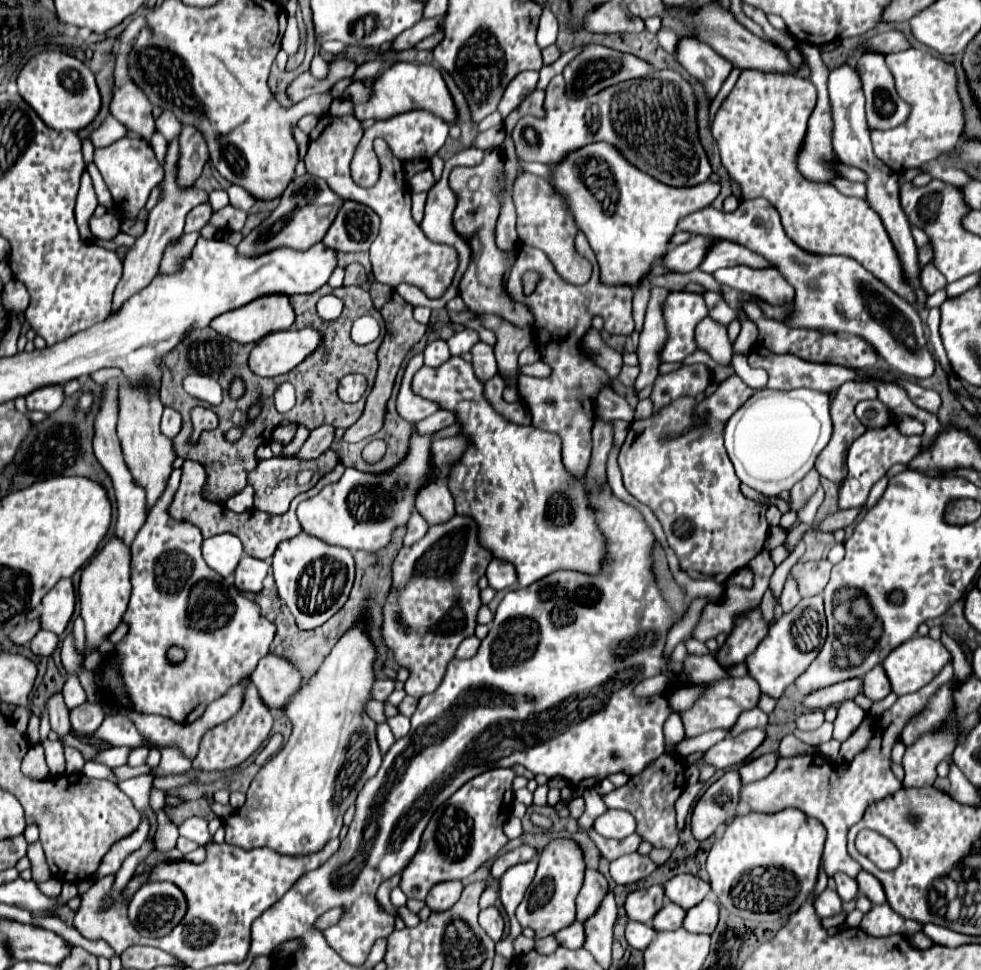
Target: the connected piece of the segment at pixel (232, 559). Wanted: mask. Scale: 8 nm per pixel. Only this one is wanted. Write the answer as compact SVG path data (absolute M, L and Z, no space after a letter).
M220 533L214 537L204 539L202 555L204 561L222 577L228 577L234 573L240 557L242 557L242 541L232 533Z

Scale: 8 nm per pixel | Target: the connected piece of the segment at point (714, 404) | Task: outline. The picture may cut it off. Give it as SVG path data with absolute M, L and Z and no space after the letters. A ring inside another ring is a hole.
M730 377L730 379L726 379L724 383L718 385L718 389L714 391L714 395L710 395L708 399L704 399L704 401L698 403L698 405L696 405L694 399L678 399L678 401L674 401L672 405L668 405L666 409L662 409L662 413L658 413L658 417L652 415L652 417L644 419L644 421L632 423L632 427L630 427L630 431L628 431L628 437L626 437L626 441L624 441L622 449L620 449L620 455L618 455L618 465L620 465L620 471L622 471L624 487L628 489L628 493L630 493L632 497L636 497L640 503L644 503L644 505L648 505L648 507L652 509L652 513L658 517L658 521L660 521L662 527L664 527L668 545L674 549L674 553L676 553L676 557L678 557L678 561L680 561L682 571L686 571L686 573L688 573L690 577L694 577L694 579L714 577L718 583L726 583L738 569L746 567L746 565L750 563L750 559L756 557L758 549L760 549L760 551L764 549L764 541L766 541L766 537L768 537L768 523L766 523L766 517L764 517L766 507L762 507L762 505L758 505L758 503L754 503L754 501L750 501L750 499L746 499L746 497L740 493L740 489L738 489L740 481L738 481L738 477L736 477L736 473L734 473L734 469L732 469L732 463L730 463L730 459L728 459L728 455L726 455L726 451L724 451L724 447L722 447L722 435L720 435L720 429L722 429L722 425L726 423L726 417L730 417L730 413L734 413L734 409L738 409L752 393L754 393L754 389L746 387L738 377ZM694 405L696 405L698 415L708 423L708 427L702 429L702 431L690 421L690 411L692 411ZM676 425L690 427L692 431L690 431L688 435L676 435L676 433L678 433L678 431L676 431Z

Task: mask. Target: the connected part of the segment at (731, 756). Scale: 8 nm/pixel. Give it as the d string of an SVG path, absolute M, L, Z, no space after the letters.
M750 729L750 731L740 733L738 737L726 737L724 741L716 743L706 753L706 761L718 769L728 769L728 767L740 765L762 745L764 739L766 739L764 729Z

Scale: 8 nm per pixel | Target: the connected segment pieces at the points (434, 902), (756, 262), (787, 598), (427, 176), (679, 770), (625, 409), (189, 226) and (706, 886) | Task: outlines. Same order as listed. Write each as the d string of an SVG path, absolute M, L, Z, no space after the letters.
M446 881L446 883L438 883L428 893L425 903L434 913L442 913L448 911L462 893L462 883L460 881Z
M714 241L710 249L706 251L704 261L700 263L700 271L714 273L722 267L734 267L734 265L750 265L750 267L770 267L770 263L756 253L750 253L744 245L732 243L732 241Z
M788 579L786 585L784 585L784 591L782 591L782 597L780 597L780 607L784 613L790 613L790 609L794 609L798 603L800 603L800 593L796 589L796 583L794 579Z
M430 169L416 173L416 175L410 179L410 183L408 183L408 187L410 187L412 193L428 191L432 185L434 185L434 177L432 177L432 171L430 171Z
M664 753L656 761L652 761L642 773L632 775L626 785L614 789L612 793L604 795L606 807L630 811L636 819L636 833L642 841L652 843L654 849L668 849L672 851L678 845L678 829L676 829L676 811L674 803L682 795L686 787L686 763L676 753Z
M604 387L596 397L596 415L602 419L624 419L630 423L634 409L630 409L626 399L618 396L612 388Z
M202 205L202 207L192 209L186 217L184 231L186 233L188 231L196 231L198 233L206 225L206 217L210 217L210 213L212 213L212 209L208 205Z
M676 875L664 885L666 897L684 909L698 905L710 891L710 883L694 875Z

